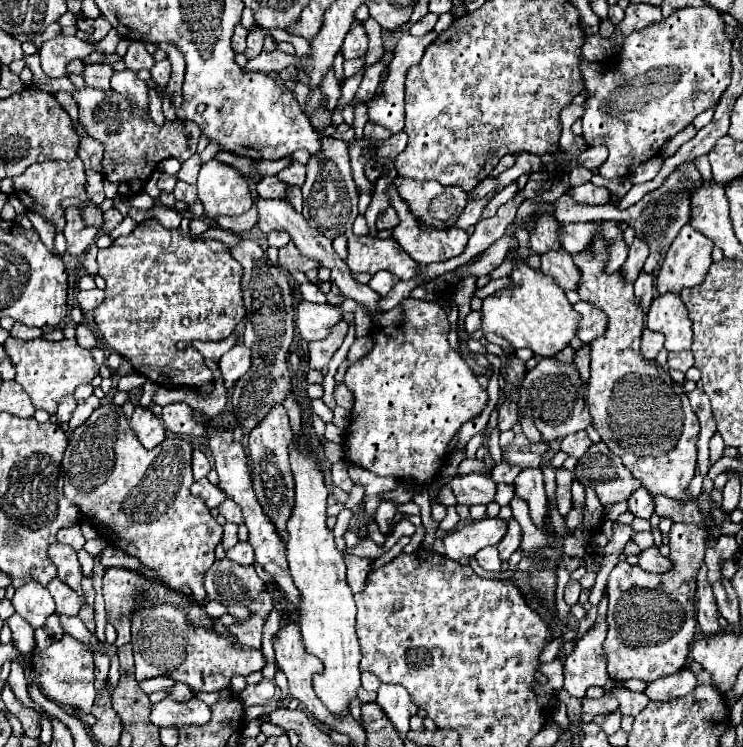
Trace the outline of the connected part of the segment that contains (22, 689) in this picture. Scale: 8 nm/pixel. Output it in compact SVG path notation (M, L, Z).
M12 663L12 671L10 671L10 677L8 677L8 685L10 685L10 689L12 689L14 695L16 695L16 699L18 699L22 705L34 709L36 713L40 713L40 715L48 717L48 721L52 721L52 717L46 715L46 711L44 711L42 707L38 707L34 701L30 701L30 697L28 697L28 687L26 687L26 679L24 679L24 671L22 671L22 665L20 665L20 663Z

